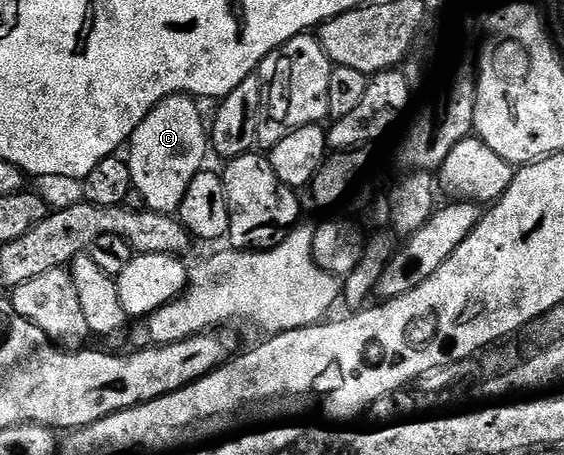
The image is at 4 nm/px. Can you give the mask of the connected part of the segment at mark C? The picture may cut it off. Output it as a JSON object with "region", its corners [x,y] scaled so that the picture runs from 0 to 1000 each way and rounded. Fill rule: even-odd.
{"region":[[[323,204],[300,209],[268,237],[232,290],[229,321],[223,325],[227,332],[222,332],[225,369],[232,382],[238,426],[246,426],[254,435],[252,453],[262,464],[316,466],[317,442],[328,424],[335,398],[362,365],[360,323],[363,332],[371,305],[363,295],[363,262],[353,255],[351,231],[355,233],[337,209]]]}

